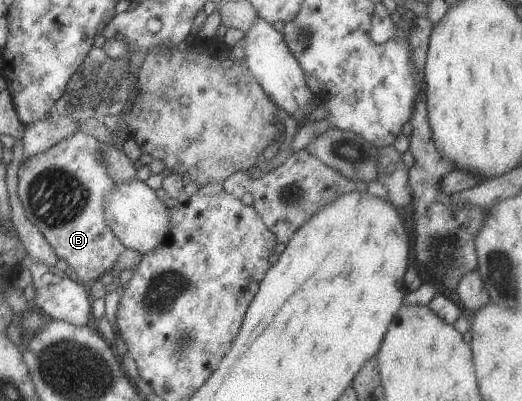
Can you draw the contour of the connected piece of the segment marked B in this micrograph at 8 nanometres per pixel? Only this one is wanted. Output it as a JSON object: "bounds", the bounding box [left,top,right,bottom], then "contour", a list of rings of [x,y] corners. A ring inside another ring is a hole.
{"bounds":[17,131,125,286],"contour":[[[82,131],[26,158],[18,168],[17,191],[28,220],[88,286],[105,272],[116,272],[116,262],[125,250],[104,216],[104,202],[114,186],[104,160],[104,144]]]}

